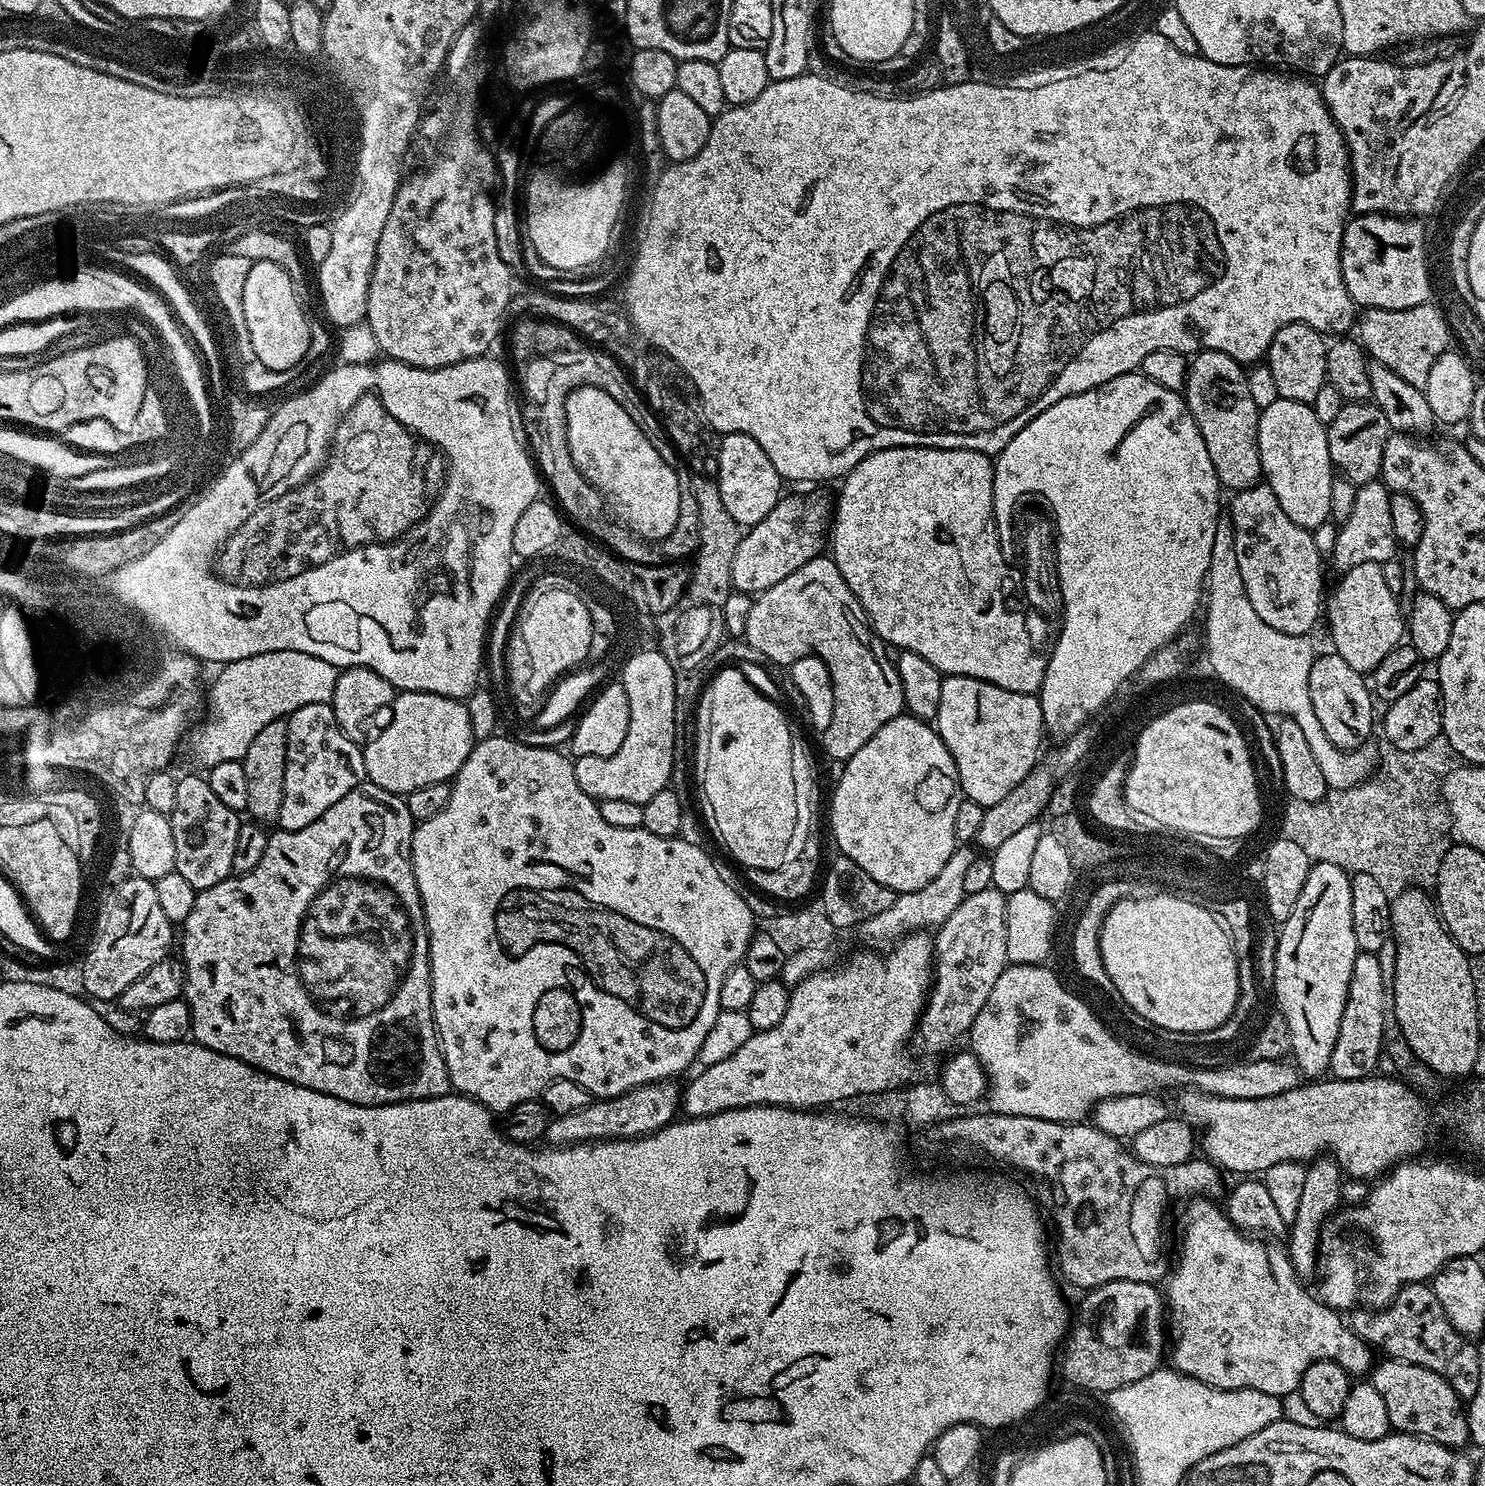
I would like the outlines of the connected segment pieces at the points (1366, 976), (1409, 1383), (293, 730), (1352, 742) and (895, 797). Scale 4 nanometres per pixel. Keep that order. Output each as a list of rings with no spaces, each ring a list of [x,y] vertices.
[[[1357,951],[1354,970],[1350,974],[1346,1006],[1342,1010],[1342,1022],[1338,1026],[1338,1042],[1334,1042],[1334,1054],[1330,1072],[1337,1080],[1362,1080],[1373,1075],[1376,1063],[1382,1060],[1382,998],[1386,991],[1382,966],[1378,966],[1375,952]]]
[[[1384,1358],[1380,1368],[1376,1368],[1370,1376],[1370,1382],[1378,1394],[1382,1394],[1382,1402],[1386,1402],[1388,1423],[1397,1432],[1407,1432],[1410,1436],[1424,1436],[1439,1444],[1447,1444],[1449,1448],[1459,1449],[1460,1444],[1469,1443],[1468,1417],[1465,1409],[1460,1409],[1462,1400],[1455,1390],[1434,1370],[1424,1369],[1420,1365],[1407,1364],[1403,1360]]]
[[[331,703],[302,706],[287,717],[288,749],[284,771],[284,793],[278,824],[285,832],[302,830],[314,818],[326,814],[338,798],[350,794],[365,779],[364,753],[335,720]]]
[[[1335,654],[1317,655],[1310,670],[1310,702],[1314,702],[1314,714],[1322,722],[1322,730],[1334,747],[1341,750],[1360,748],[1372,732],[1372,704],[1374,696],[1367,679],[1350,662]]]
[[[911,714],[895,716],[893,720],[882,726],[882,730],[878,730],[878,734],[874,734],[874,738],[870,738],[870,742],[866,742],[866,746],[862,746],[862,750],[858,750],[858,754],[851,756],[843,768],[844,773],[841,774],[840,781],[836,784],[836,793],[832,796],[832,836],[836,839],[837,846],[840,847],[839,851],[849,856],[854,862],[858,862],[858,866],[862,866],[862,870],[866,870],[870,878],[882,882],[887,888],[893,888],[898,894],[917,891],[926,886],[938,874],[942,866],[946,865],[946,860],[958,847],[954,834],[954,817],[958,815],[958,806],[962,799],[960,779],[956,773],[954,758],[950,750],[946,750],[940,733],[931,723],[918,720]]]

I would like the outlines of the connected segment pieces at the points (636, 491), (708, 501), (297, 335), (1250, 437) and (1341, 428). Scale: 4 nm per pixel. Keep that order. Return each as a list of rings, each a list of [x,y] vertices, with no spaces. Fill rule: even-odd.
[[[577,386],[567,393],[565,406],[565,434],[568,438],[569,452],[573,464],[589,485],[609,505],[616,507],[616,512],[638,535],[653,542],[668,536],[678,520],[678,478],[676,468],[668,465],[669,461],[646,439],[646,434],[638,430],[637,419],[625,410],[623,403],[610,391],[600,386]]]
[[[699,474],[692,477],[694,498],[698,502],[698,518],[700,519],[700,547],[694,554],[695,564],[690,570],[688,590],[681,596],[680,601],[673,606],[676,612],[716,612],[716,616],[726,616],[726,606],[731,582],[731,562],[734,552],[742,537],[741,524],[726,512],[719,494],[719,486],[715,479],[707,480]]]
[[[255,261],[250,266],[250,274],[246,278],[246,286],[242,290],[242,314],[244,325],[248,331],[247,343],[252,344],[251,355],[271,371],[290,371],[296,364],[304,364],[304,355],[312,344],[312,332],[308,329],[308,320],[304,317],[304,308],[300,305],[298,290],[292,284],[292,276],[274,266],[274,262]]]
[[[1201,350],[1187,361],[1186,383],[1182,389],[1184,403],[1187,404],[1194,422],[1198,422],[1198,430],[1206,442],[1206,450],[1210,453],[1210,462],[1214,462],[1216,476],[1225,489],[1239,490],[1250,488],[1261,479],[1260,451],[1258,450],[1258,426],[1261,409],[1256,407],[1254,398],[1250,398],[1250,390],[1245,369],[1234,358],[1225,352],[1209,352]]]
[[[1344,402],[1334,422],[1327,424],[1328,449],[1333,469],[1343,479],[1357,486],[1368,486],[1372,479],[1380,476],[1380,467],[1384,457],[1384,447],[1390,435],[1386,414],[1375,402],[1354,404]]]

